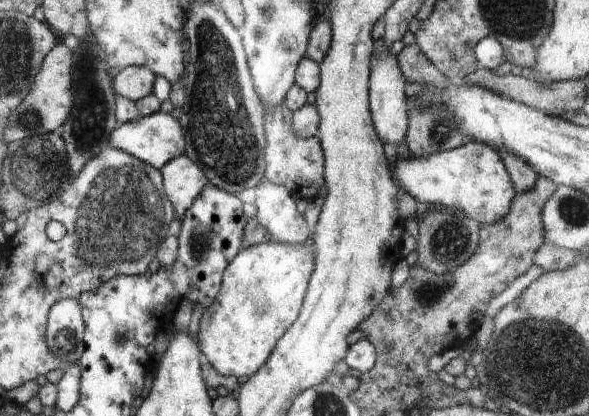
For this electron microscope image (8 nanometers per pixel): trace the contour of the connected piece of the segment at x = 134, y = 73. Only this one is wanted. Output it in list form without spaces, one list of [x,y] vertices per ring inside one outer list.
[[[129,65],[122,68],[114,78],[116,94],[137,102],[144,96],[150,95],[154,89],[156,74],[141,65]]]

